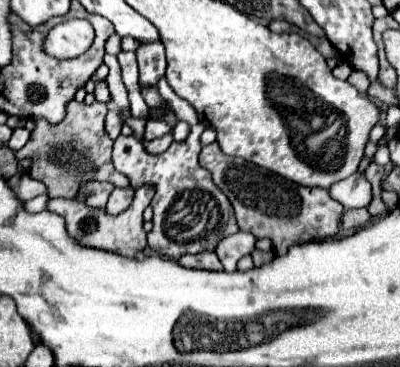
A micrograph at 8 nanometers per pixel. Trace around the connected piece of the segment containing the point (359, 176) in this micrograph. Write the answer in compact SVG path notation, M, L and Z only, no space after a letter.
M354 172L352 176L332 184L330 194L344 208L364 208L364 206L368 206L370 198L372 198L370 182L364 178L362 172Z

